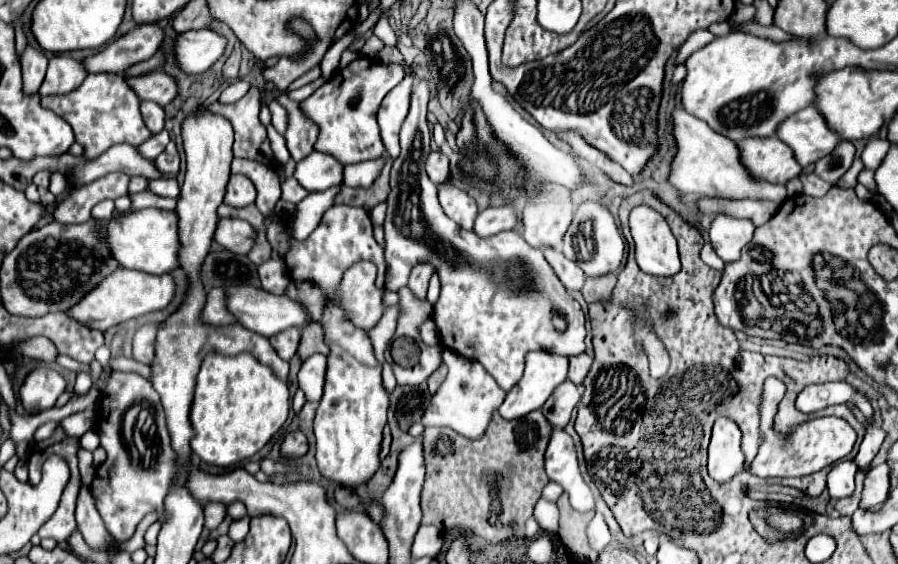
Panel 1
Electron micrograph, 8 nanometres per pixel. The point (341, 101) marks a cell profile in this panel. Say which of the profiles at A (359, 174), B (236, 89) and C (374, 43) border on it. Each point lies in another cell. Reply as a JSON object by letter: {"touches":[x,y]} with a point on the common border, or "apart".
{"A":{"touches":[365,161]},"B":"apart","C":{"touches":[367,56]}}

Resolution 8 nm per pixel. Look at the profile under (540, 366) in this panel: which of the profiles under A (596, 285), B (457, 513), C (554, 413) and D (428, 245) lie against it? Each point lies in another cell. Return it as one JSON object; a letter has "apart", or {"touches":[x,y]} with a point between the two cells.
{"A":"apart","B":{"touches":[517,418]},"C":{"touches":[552,392]},"D":{"touches":[524,362]}}

